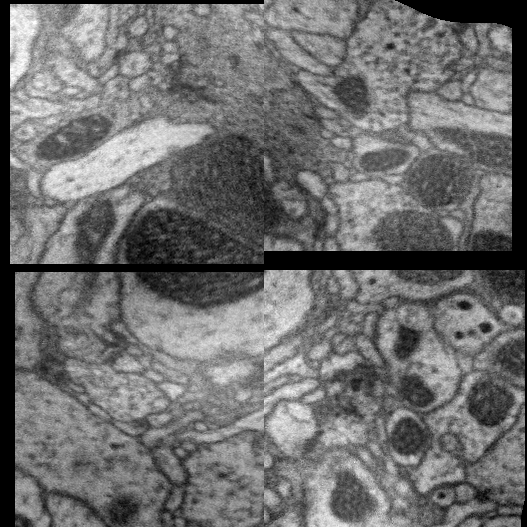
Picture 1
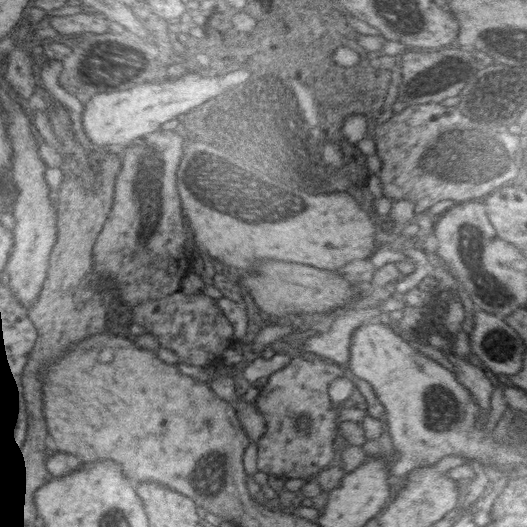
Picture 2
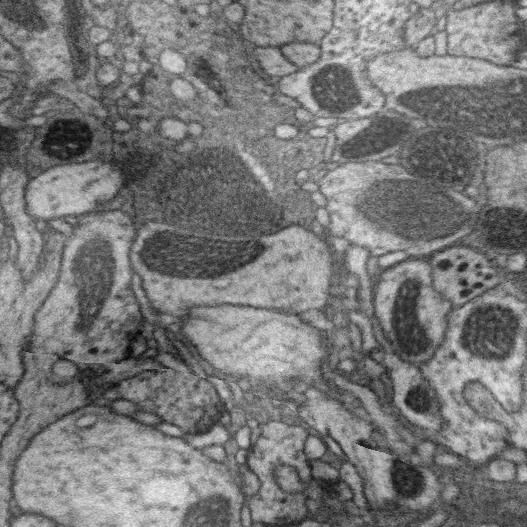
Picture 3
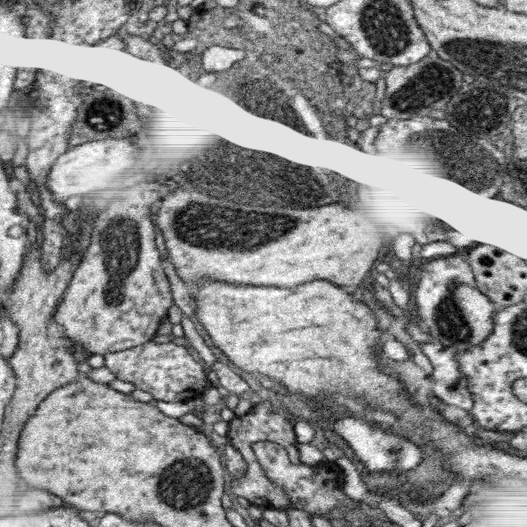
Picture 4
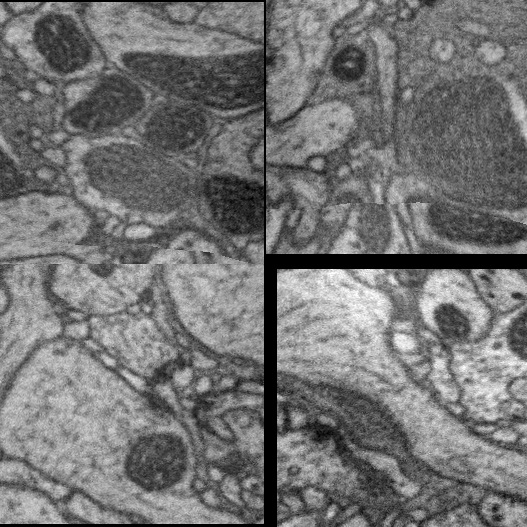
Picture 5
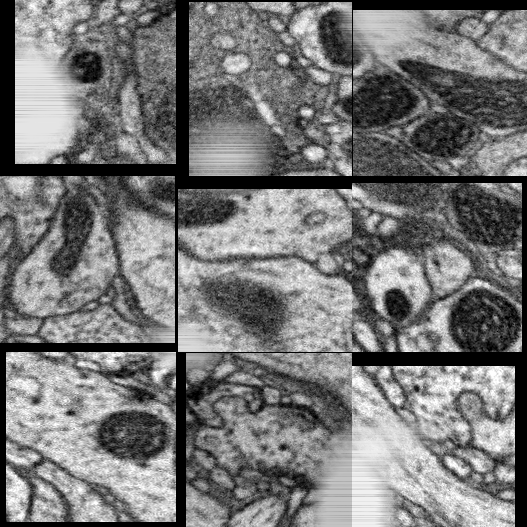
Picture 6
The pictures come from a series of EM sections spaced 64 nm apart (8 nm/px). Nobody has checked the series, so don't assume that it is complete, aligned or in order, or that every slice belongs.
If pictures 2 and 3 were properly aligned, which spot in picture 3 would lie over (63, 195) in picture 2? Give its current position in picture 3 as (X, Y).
(3, 256)

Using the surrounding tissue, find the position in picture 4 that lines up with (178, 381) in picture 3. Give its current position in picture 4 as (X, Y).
(164, 356)

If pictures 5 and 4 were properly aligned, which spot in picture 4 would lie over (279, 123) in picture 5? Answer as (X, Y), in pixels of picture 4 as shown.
(40, 166)

